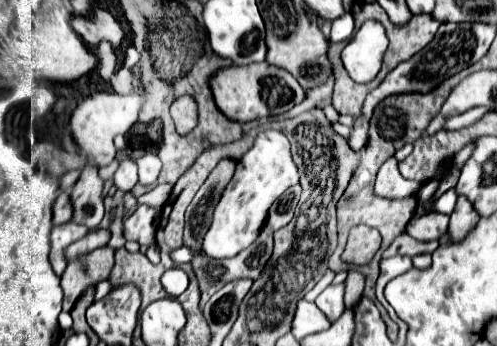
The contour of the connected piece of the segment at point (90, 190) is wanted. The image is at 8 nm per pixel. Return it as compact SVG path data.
M85 167L81 171L79 181L71 191L73 201L73 221L87 225L89 229L97 229L105 209L103 209L103 179L97 175L97 169Z

